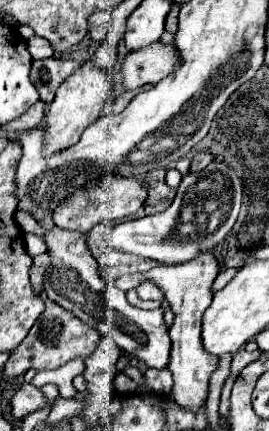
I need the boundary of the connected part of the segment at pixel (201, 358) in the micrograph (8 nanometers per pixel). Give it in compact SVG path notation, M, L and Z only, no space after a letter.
M200 254L198 258L186 262L186 264L178 264L178 266L156 266L144 274L130 274L130 276L120 276L116 280L110 282L110 286L116 286L120 290L132 290L138 288L138 284L142 280L150 280L152 284L156 284L162 294L164 300L170 304L170 308L174 310L174 324L170 328L170 338L172 338L172 354L170 354L170 364L168 370L174 376L174 388L172 388L172 396L174 402L188 410L188 412L200 412L200 408L206 402L208 396L208 388L210 388L210 376L212 372L218 368L218 358L206 354L204 346L202 346L202 338L200 338L200 330L202 330L202 314L204 310L210 306L212 302L212 284L218 276L218 262L212 254Z

